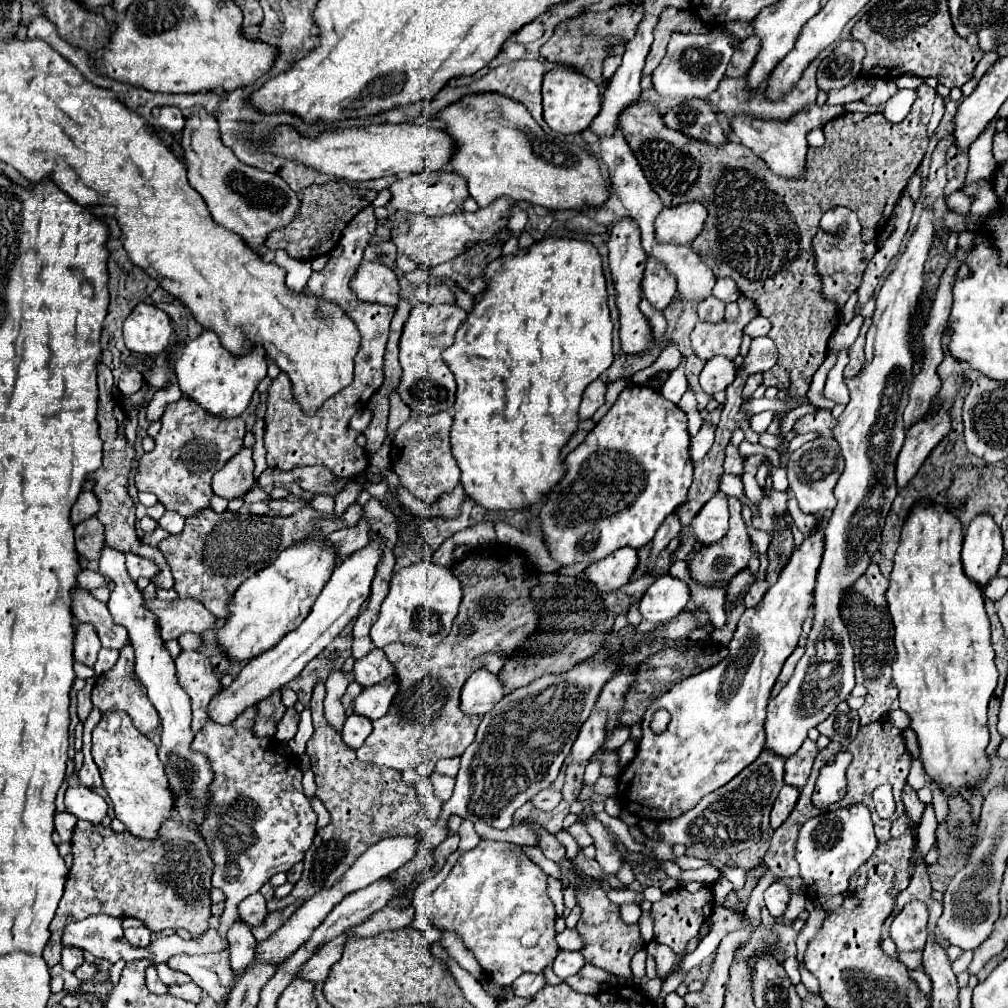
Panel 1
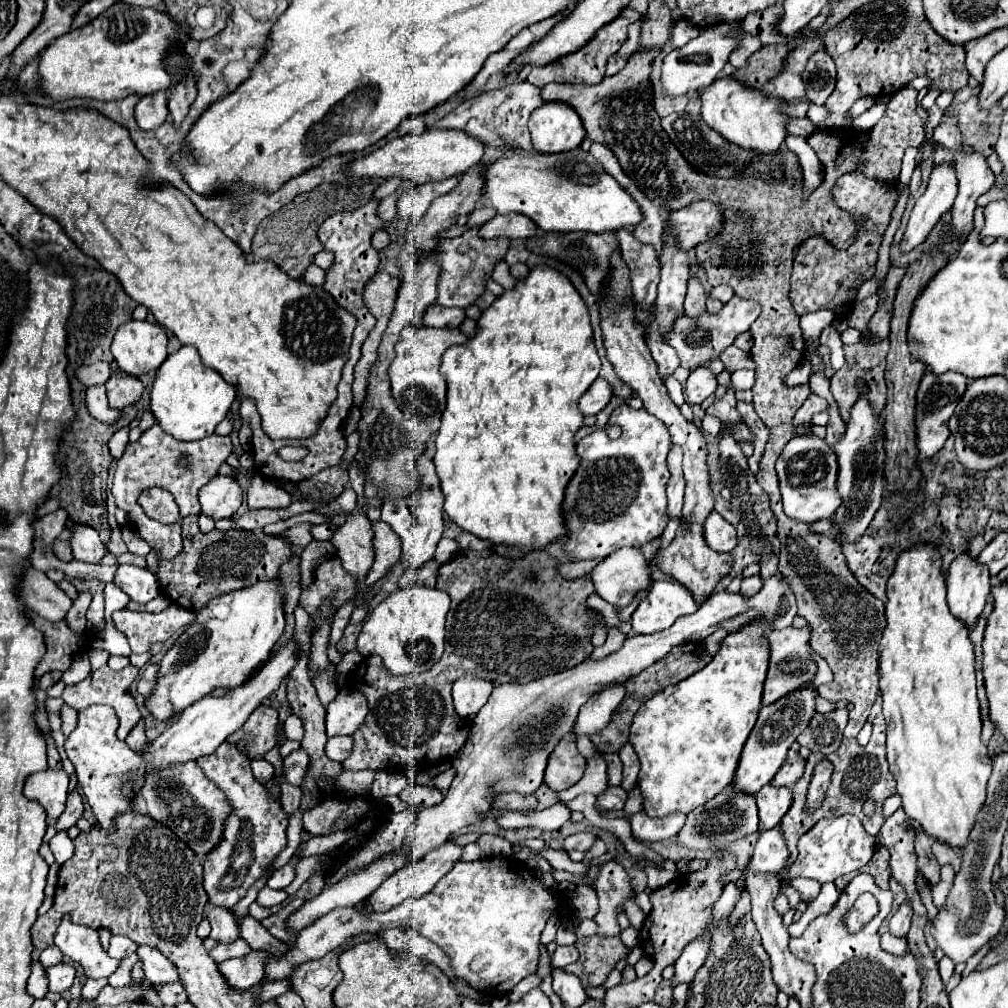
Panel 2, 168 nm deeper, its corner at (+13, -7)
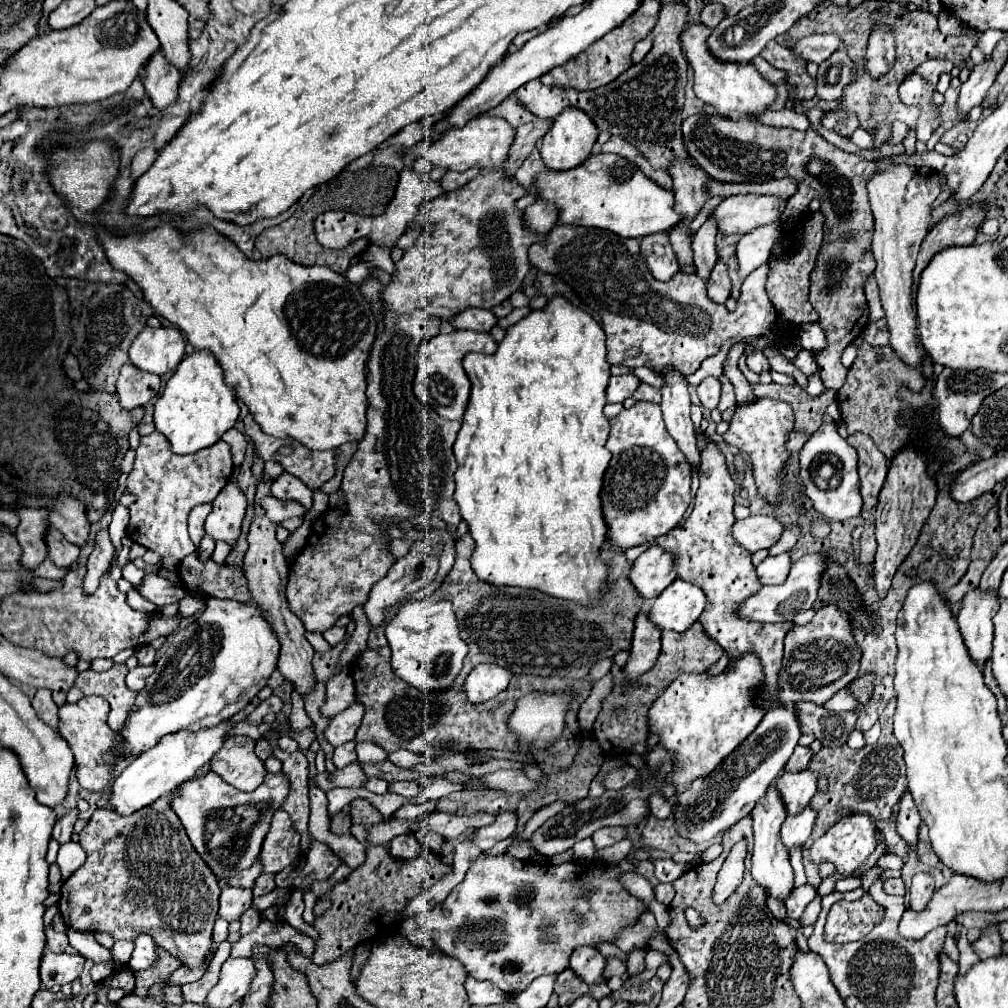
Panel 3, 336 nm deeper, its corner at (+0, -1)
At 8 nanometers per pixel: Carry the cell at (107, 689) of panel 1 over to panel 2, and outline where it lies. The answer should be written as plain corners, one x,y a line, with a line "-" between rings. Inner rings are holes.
129,665
129,667
121,669
121,671
113,671
113,669
109,669
109,667
101,667
99,671
91,671
89,677
83,679
81,683
65,687
65,691
63,691
61,697
63,697
63,701
65,701
69,707
73,707
73,709
77,709
77,711
89,707
91,703
111,705
111,707
115,709
117,717
119,717
117,737
119,737
119,739
125,739
125,737
131,733
131,729
139,723
139,719
141,719
141,711
139,711
137,699
135,699
135,695
133,695
133,683
137,681
137,675
139,675
139,669
137,669
135,665

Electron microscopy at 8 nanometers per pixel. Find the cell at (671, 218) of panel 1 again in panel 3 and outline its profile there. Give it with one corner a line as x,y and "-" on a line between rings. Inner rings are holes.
730,195
716,209
714,217
724,235
746,235
756,227
776,223
786,201
776,195

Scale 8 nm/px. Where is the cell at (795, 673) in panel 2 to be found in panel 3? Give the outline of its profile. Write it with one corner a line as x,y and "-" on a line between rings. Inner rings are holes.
828,605
816,611
814,619
800,627
796,625
784,643
784,659
778,675
780,703
794,705
800,701
812,701
824,705
836,691
844,689
858,673
860,647
856,645
848,615
836,605

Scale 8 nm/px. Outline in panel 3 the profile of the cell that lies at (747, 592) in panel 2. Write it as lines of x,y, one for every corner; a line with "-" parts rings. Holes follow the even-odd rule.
780,553
776,557
768,555
758,567
758,579
762,585
780,585
784,579
788,579
788,571
792,567
790,553

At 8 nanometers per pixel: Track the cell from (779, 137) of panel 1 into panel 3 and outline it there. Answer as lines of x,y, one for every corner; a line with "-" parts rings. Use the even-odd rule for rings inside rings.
688,23
682,31
680,45
682,51
694,71
694,93
698,99
702,99
708,105
714,105
720,115
758,115
764,113
766,107
774,101
776,89
772,83
768,83
760,73
754,69
752,63
720,63
708,51
708,33
712,29
704,27
702,23

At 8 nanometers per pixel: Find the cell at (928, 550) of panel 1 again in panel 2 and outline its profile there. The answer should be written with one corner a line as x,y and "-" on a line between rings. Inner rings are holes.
913,545
899,553
895,569
887,579
887,627
883,631
879,655
879,689
887,721
887,761
897,781
897,793
903,797
905,813
917,819
927,835
947,841
953,847
963,847
975,815
985,801
985,785
991,775
991,759
979,739
981,719
975,685
975,647
971,645
967,629
967,625
971,627
983,613
991,593
991,575
983,563
969,553
961,553
951,563
945,601
945,573
941,567
943,559
935,545

